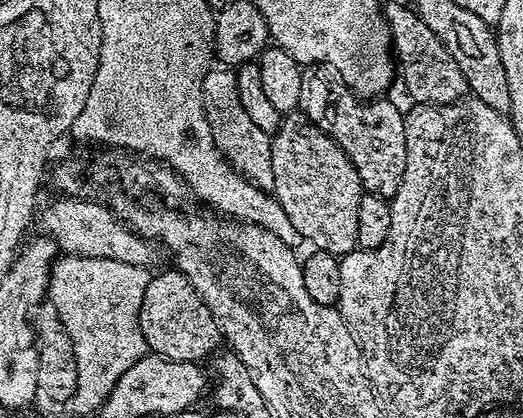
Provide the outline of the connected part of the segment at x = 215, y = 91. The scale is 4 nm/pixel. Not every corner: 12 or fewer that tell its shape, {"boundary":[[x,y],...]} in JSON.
{"boundary":[[237,74],[202,84],[214,145],[247,180],[275,186],[273,138],[240,103]]}

